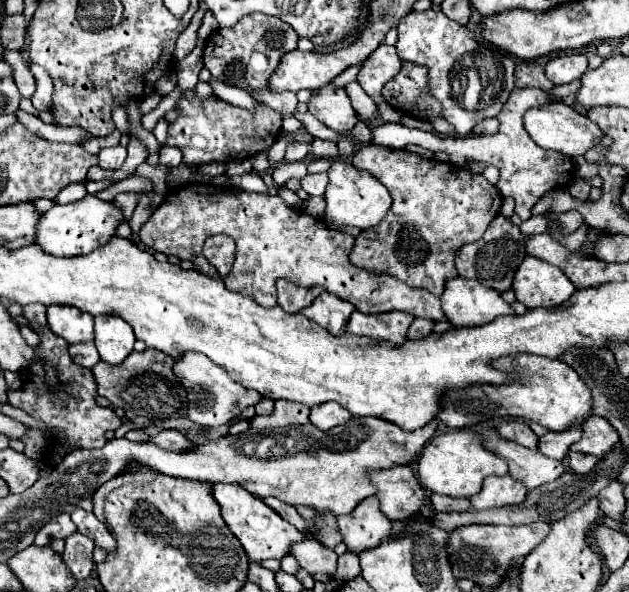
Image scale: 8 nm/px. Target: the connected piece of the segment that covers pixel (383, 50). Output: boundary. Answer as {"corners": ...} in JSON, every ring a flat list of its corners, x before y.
{"corners":[[380,44,362,64,360,72,358,72,358,84,362,86,362,90,376,102,380,104,384,98,380,94,382,86,394,78,398,74,402,66,402,60,396,54,394,46,388,44]]}

